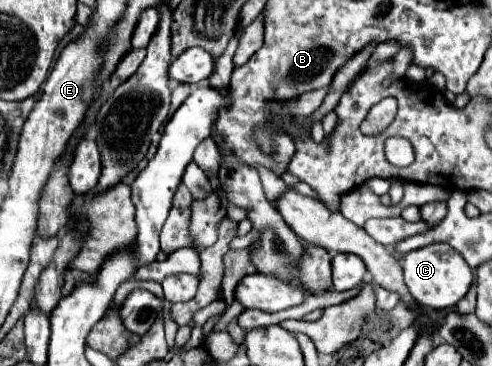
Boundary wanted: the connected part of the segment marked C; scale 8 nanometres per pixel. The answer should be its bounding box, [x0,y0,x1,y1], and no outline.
[402,244,474,310]

